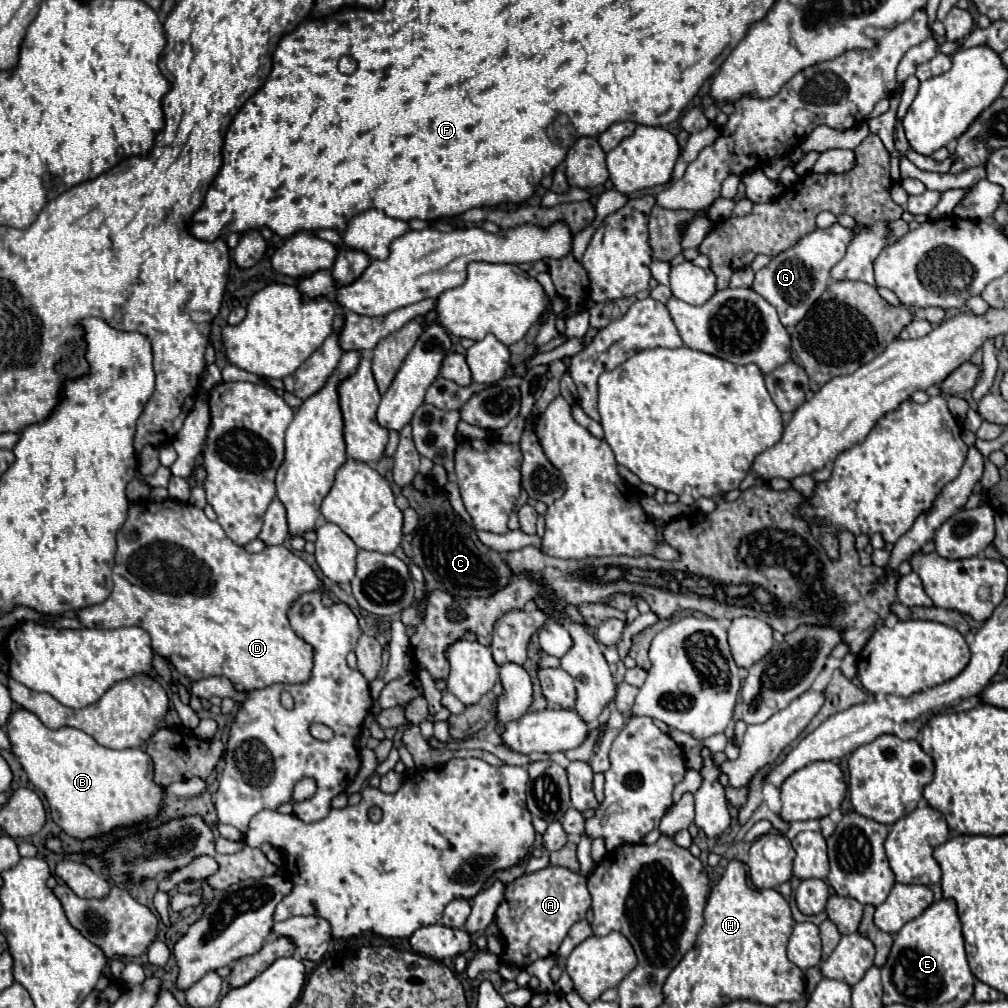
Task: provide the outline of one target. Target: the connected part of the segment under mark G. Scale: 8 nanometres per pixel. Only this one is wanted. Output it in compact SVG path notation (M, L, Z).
M834 223L828 229L816 229L804 235L794 247L776 255L764 269L756 273L752 289L778 309L780 321L786 327L794 327L806 315L810 305L824 293L830 283L830 269L844 257L848 243L860 235L860 231L868 231L868 225L854 225L848 229L840 223Z

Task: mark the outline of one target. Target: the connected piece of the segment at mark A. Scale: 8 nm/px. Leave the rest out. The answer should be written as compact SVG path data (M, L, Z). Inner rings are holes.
M550 865L550 867L544 867L534 873L524 873L518 879L510 881L506 885L504 901L498 905L496 917L494 917L494 925L500 931L498 937L504 943L504 953L500 955L500 963L506 963L506 965L512 965L518 969L526 969L534 961L550 957L552 953L558 951L558 947L564 941L564 937L568 935L570 927L586 917L588 909L590 909L590 893L586 889L586 877L572 873L566 867L552 867Z

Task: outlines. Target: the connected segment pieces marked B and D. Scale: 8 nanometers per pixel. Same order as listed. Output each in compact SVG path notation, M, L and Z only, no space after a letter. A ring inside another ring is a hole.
M26 709L14 711L8 723L10 725L6 729L12 743L12 753L22 763L34 787L46 795L52 819L66 835L78 841L86 841L90 837L108 835L110 831L118 827L130 827L140 821L152 821L162 811L164 797L166 797L164 787L154 783L150 775L150 757L142 749L122 749L122 751L108 749L96 743L84 731L74 729L74 727L62 727L62 729L52 731L44 727L42 721Z
M164 499L160 503L150 503L150 501L132 503L130 511L128 511L128 519L124 521L116 539L118 539L118 551L116 551L116 565L112 571L112 579L114 579L112 595L100 605L92 605L92 607L78 611L78 619L84 627L116 629L116 627L138 625L150 633L154 653L158 653L168 663L172 663L178 673L182 673L194 681L198 681L202 677L210 677L210 675L224 675L232 681L234 689L240 693L264 689L264 687L270 687L272 683L306 683L310 679L310 675L312 675L312 647L308 647L308 643L304 643L304 639L300 639L300 635L296 635L296 631L292 631L292 627L288 623L288 607L292 607L292 603L308 591L320 591L324 595L324 603L334 603L334 597L328 589L322 589L320 579L312 571L312 567L306 561L302 561L300 557L296 557L290 549L286 549L284 545L276 545L276 547L266 547L260 553L246 553L240 545L232 543L226 537L224 529L216 521L210 521L202 509L198 509L190 503L174 501L174 499Z

